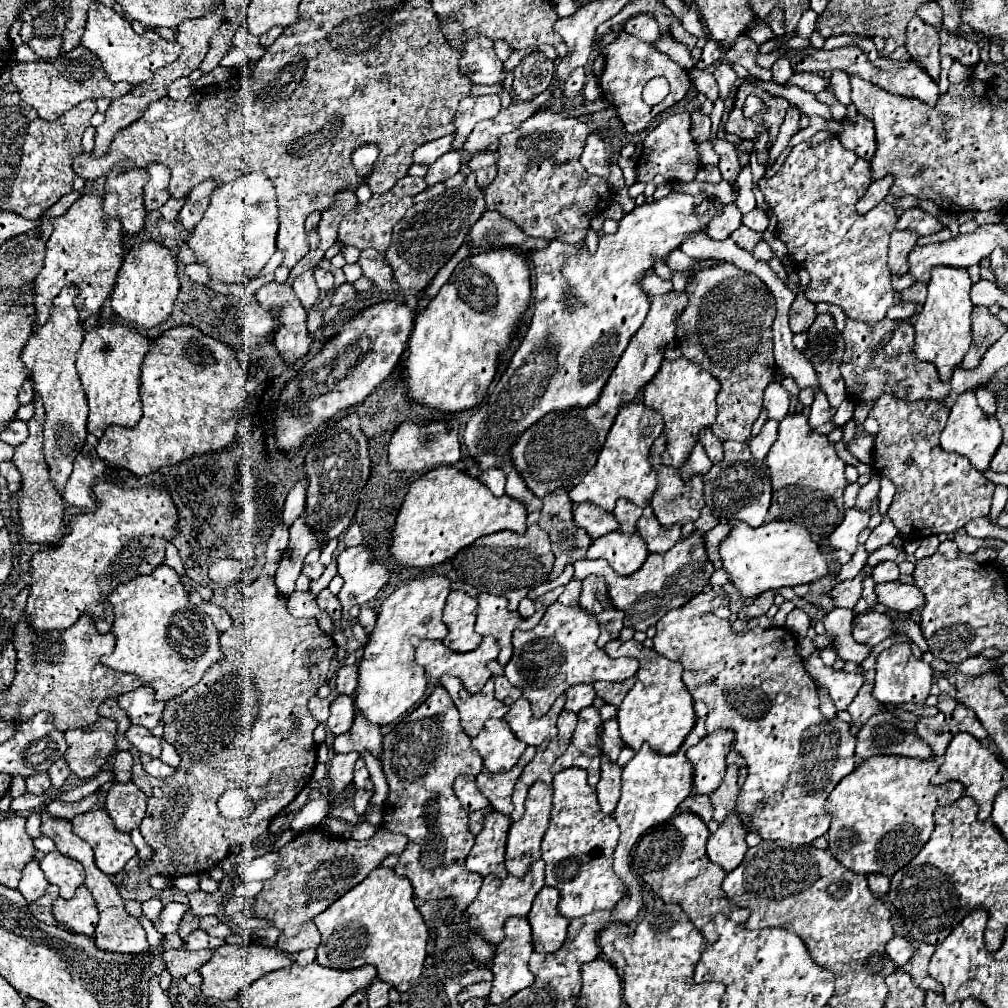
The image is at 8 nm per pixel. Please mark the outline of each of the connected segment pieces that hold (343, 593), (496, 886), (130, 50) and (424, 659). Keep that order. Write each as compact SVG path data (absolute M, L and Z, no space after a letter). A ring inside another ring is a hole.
M364 544L340 552L338 574L344 578L344 586L338 594L342 614L348 614L352 606L364 606L370 602L388 582L388 568L384 562L374 560Z
M536 860L534 866L526 872L526 876L518 878L508 874L504 880L498 880L496 876L486 876L482 882L482 888L476 896L476 900L468 906L468 914L472 918L472 926L480 930L480 934L492 942L492 944L500 944L504 940L504 922L510 916L520 916L526 918L532 906L534 896L542 890L544 886L544 862Z
M94 2L88 10L88 20L86 20L84 36L82 36L82 46L98 56L106 76L112 82L122 82L124 80L132 86L140 86L140 84L148 82L158 68L174 62L178 58L178 52L180 52L176 42L164 40L162 36L158 36L158 32L144 30L142 34L136 34L128 20L124 20L120 14L116 14L114 10L106 8L100 2Z
M486 636L482 640L482 644L474 650L474 652L466 652L466 654L456 654L452 650L448 650L440 640L418 640L418 638L412 638L412 644L414 644L414 650L416 650L416 662L426 670L428 676L432 678L440 678L444 674L450 674L450 676L458 676L464 684L464 688L472 694L480 692L482 686L486 684L486 680L492 676L490 670L486 668L486 664L490 660L496 660L498 656L498 646L496 646L496 640L492 636Z

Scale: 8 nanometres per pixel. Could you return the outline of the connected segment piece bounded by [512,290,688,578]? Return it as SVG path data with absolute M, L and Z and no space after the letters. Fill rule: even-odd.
M670 290L662 296L650 298L650 312L640 326L640 330L632 336L628 348L620 356L614 374L608 378L606 386L602 388L602 394L598 402L594 402L588 408L572 408L562 412L552 412L550 416L544 416L534 424L534 428L528 428L520 438L518 444L514 444L512 460L518 470L518 474L524 478L528 488L542 500L540 510L540 522L538 526L550 534L552 540L552 552L556 556L554 568L550 572L550 578L558 578L566 564L574 564L576 560L586 558L586 550L592 542L592 538L586 534L586 530L576 528L572 522L572 502L568 498L570 488L582 480L582 476L596 464L598 452L602 450L602 444L606 440L606 434L614 422L614 416L618 414L618 408L622 404L628 404L636 398L636 394L652 380L652 376L658 372L664 348L668 342L676 336L676 318L682 314L684 306L688 304L688 296L684 292Z

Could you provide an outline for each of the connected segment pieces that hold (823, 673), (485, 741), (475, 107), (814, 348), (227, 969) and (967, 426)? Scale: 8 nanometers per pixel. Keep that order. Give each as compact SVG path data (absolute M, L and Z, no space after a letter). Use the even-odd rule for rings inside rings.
M810 654L804 660L804 668L816 680L818 686L828 688L836 710L846 710L846 706L852 702L852 698L856 696L856 692L866 680L862 672L844 672L844 670L832 670L824 666L814 670L814 654Z
M488 720L482 732L472 738L472 748L482 756L486 770L506 772L518 762L526 746L516 740L506 720Z
M486 94L486 96L464 96L454 112L452 126L454 126L454 140L452 148L460 150L464 142L468 140L474 126L482 120L494 118L500 112L500 98L498 94Z
M818 314L808 328L808 346L802 354L812 362L820 388L828 396L830 406L838 408L846 398L844 380L840 376L840 362L844 354L844 338L836 330L832 314Z
M224 944L214 950L214 956L198 970L202 976L202 992L210 998L220 998L220 1000L232 1000L240 996L240 992L256 982L258 978L286 968L292 964L292 958L278 950L276 946L262 946L262 944L246 944L246 946L234 946L234 944Z
M966 390L964 394L958 396L956 404L950 408L948 424L940 436L940 446L946 452L958 452L970 460L970 464L984 472L988 468L990 456L994 456L998 444L1002 442L1002 428L994 416L984 414L984 410L976 404L976 396L972 390Z

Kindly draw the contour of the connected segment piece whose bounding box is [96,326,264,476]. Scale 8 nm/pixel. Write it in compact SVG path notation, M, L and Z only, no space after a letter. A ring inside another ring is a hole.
M180 326L166 330L158 340L152 342L150 352L142 364L142 418L134 428L110 426L100 444L96 446L98 456L118 468L126 468L132 474L146 476L164 466L176 466L192 456L216 452L222 444L230 444L236 438L242 416L254 416L258 410L256 392L262 384L260 374L264 372L264 362L252 364L248 370L240 364L238 352L220 340L202 334L194 326Z

